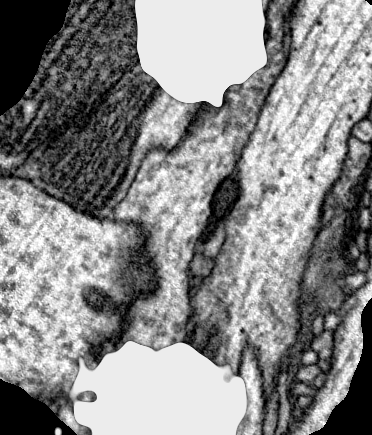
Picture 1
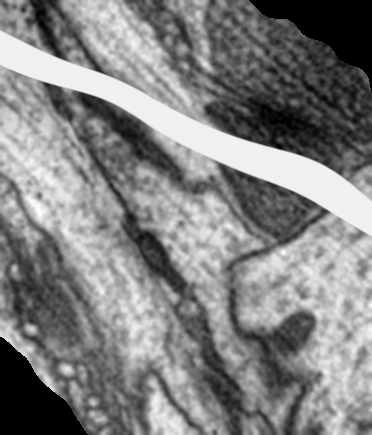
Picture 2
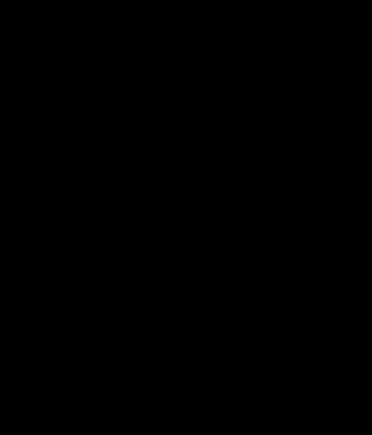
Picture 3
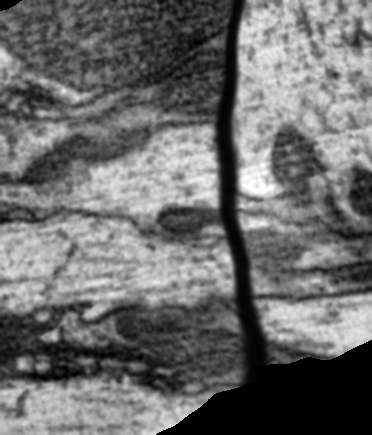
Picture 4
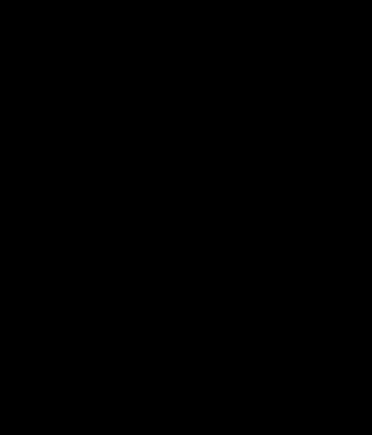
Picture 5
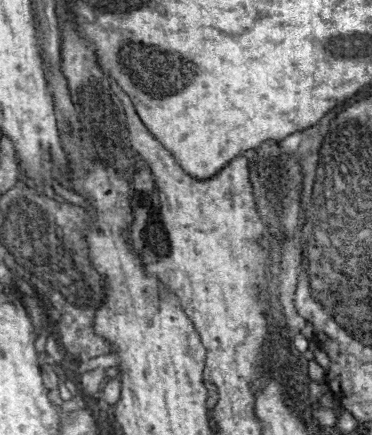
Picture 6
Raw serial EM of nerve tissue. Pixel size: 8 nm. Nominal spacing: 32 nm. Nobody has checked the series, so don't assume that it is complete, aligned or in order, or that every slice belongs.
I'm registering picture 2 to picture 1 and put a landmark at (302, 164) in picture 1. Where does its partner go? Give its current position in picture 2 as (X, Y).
(64, 208)

